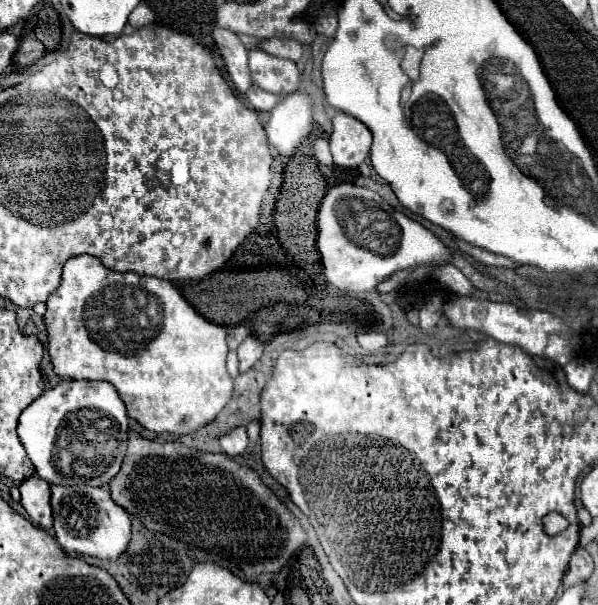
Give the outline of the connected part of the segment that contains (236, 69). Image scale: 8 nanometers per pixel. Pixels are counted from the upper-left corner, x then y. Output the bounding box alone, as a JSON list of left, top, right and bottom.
[212,28,252,92]

